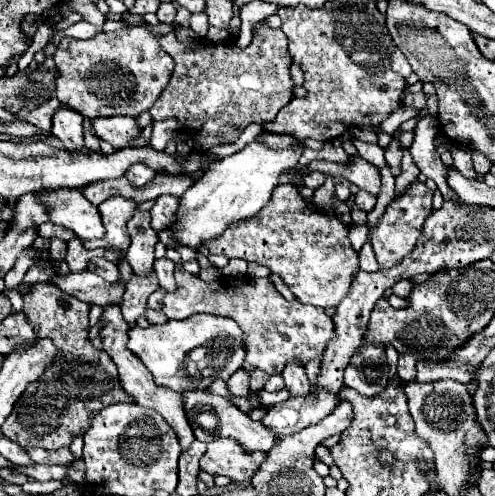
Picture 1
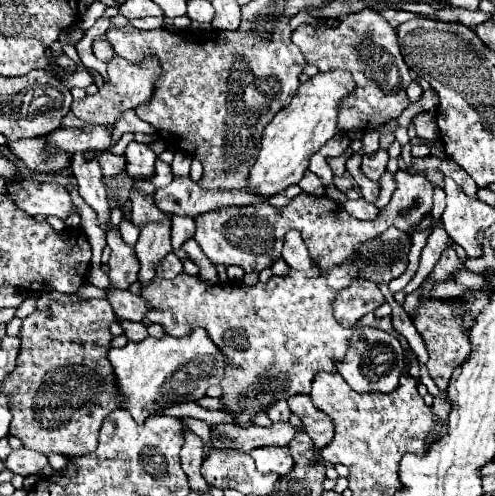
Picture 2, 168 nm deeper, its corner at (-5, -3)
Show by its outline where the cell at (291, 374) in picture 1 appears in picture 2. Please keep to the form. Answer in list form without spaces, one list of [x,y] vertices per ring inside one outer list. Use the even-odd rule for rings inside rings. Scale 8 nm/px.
[[[297,394],[297,396],[289,398],[287,404],[289,404],[291,412],[303,422],[303,430],[313,440],[313,446],[317,452],[333,440],[333,434],[335,434],[333,420],[329,420],[327,414],[321,414],[321,410],[317,410],[313,406],[313,402],[309,402],[309,396]]]

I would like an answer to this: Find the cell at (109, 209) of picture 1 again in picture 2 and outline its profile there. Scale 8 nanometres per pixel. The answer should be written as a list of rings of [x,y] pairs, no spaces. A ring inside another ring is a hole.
[[[111,228],[107,234],[107,244],[111,246],[111,258],[109,258],[109,282],[113,288],[127,290],[133,282],[137,282],[139,274],[139,260],[135,256],[135,250],[127,246],[121,238],[121,234]]]

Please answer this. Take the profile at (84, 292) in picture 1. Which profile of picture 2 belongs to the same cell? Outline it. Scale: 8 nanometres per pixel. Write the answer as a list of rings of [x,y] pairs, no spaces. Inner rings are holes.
[[[111,288],[107,294],[107,300],[113,306],[117,316],[131,320],[131,322],[141,322],[145,318],[145,314],[151,310],[151,306],[141,296],[131,294],[129,290]]]

